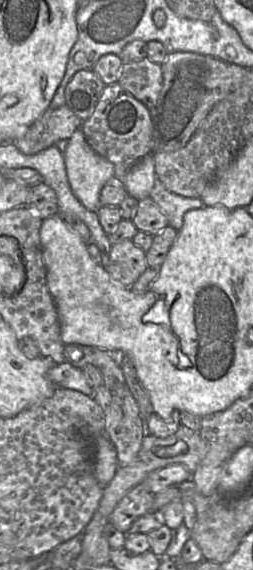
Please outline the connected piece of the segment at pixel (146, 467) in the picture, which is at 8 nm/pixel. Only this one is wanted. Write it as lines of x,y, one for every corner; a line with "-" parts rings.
180,425
178,430
166,438
158,438
147,434
138,452
136,460
127,467
118,467
118,470
111,482
104,488
103,497
100,501
98,511
106,518
109,518
121,499
135,486
153,471
172,464
183,465
191,474
195,471
200,461
208,451
208,443
204,440
199,431

